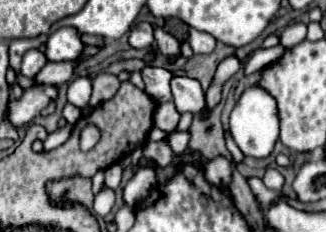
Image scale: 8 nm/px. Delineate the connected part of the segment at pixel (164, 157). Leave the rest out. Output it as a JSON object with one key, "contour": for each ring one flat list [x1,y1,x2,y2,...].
{"contour":[[165,138,159,140,159,142,149,140,149,142,143,146,143,156,155,160,159,166,169,166,169,164,171,164,171,154,173,154,173,152,171,152,171,146,167,144]]}

